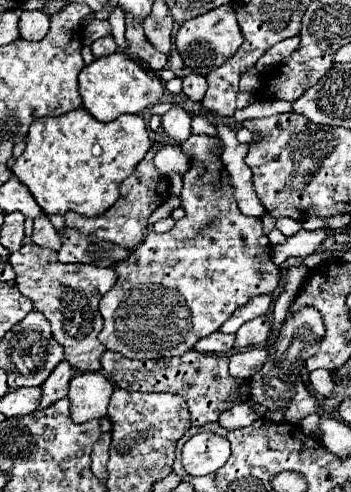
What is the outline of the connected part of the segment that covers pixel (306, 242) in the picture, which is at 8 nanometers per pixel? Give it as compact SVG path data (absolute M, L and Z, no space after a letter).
M305 229L297 231L285 243L273 247L273 251L271 251L273 253L273 263L281 265L289 257L307 257L307 255L311 255L327 235L329 233L325 233L323 229L321 231L305 231Z

